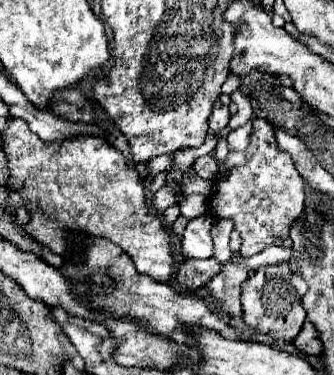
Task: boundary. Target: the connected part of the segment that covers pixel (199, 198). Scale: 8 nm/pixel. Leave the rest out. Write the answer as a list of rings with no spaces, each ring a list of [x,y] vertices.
[[[182,195],[178,201],[178,207],[184,217],[194,219],[194,217],[200,217],[206,213],[206,203],[208,203],[208,199],[204,195]]]

